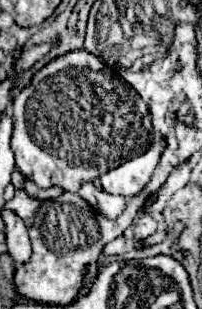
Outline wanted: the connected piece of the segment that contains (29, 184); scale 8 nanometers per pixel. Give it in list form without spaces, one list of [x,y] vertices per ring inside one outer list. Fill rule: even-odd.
[[[25,181],[25,187],[23,187],[25,191],[27,191],[27,195],[29,197],[33,197],[33,199],[55,199],[55,197],[59,197],[61,193],[63,193],[63,189],[61,187],[51,187],[51,189],[41,189],[41,187],[37,187],[33,181]]]

